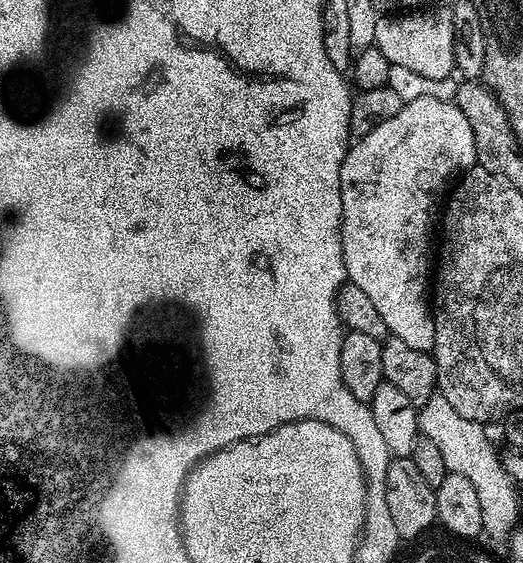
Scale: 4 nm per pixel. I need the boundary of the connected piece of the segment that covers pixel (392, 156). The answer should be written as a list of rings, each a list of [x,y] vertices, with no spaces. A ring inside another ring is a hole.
[[[413,97],[405,102],[392,119],[384,119],[380,127],[368,131],[368,135],[357,138],[346,152],[344,163],[340,167],[340,203],[342,204],[342,254],[344,255],[344,267],[348,281],[369,296],[369,300],[376,307],[377,313],[384,319],[389,336],[396,339],[404,339],[408,347],[416,351],[430,353],[436,343],[436,327],[432,312],[432,301],[428,294],[432,289],[432,261],[430,265],[430,244],[436,241],[436,222],[440,217],[440,206],[451,188],[450,177],[457,178],[468,169],[475,168],[478,156],[476,155],[476,139],[472,135],[472,126],[468,119],[464,119],[464,111],[455,105],[453,101],[444,99],[432,99],[431,97]]]

